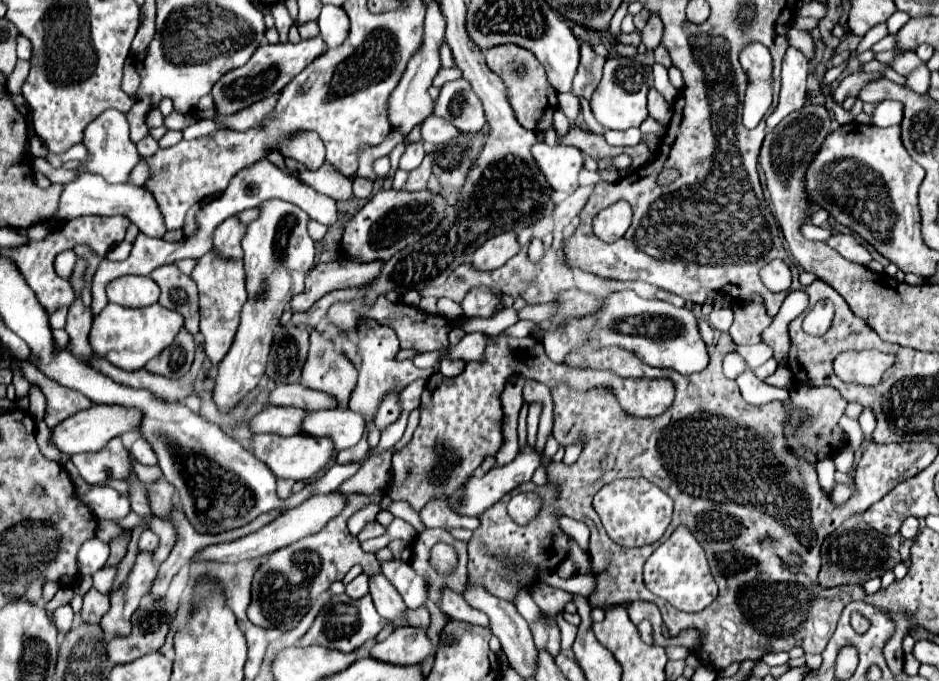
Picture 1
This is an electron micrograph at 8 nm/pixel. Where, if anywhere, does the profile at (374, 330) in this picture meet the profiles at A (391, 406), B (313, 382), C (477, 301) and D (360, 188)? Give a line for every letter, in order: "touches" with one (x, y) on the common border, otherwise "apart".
A: touches (379, 405)
B: touches (354, 388)
C: apart
D: apart

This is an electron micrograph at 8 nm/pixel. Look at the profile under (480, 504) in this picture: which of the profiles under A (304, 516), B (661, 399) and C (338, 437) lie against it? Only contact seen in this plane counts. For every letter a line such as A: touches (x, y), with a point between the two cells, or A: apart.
A: apart
B: touches (465, 483)
C: apart

